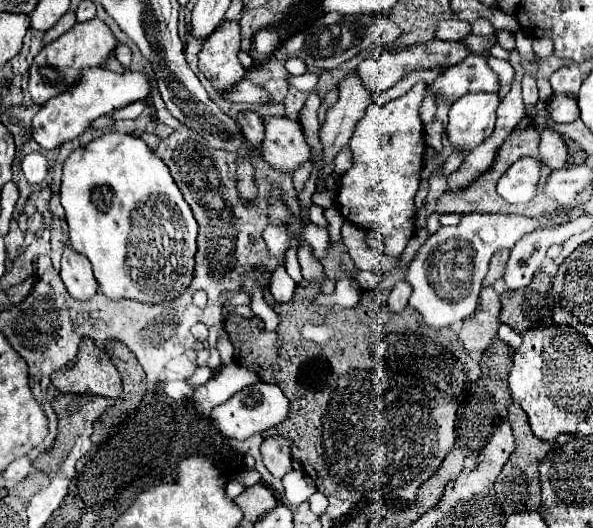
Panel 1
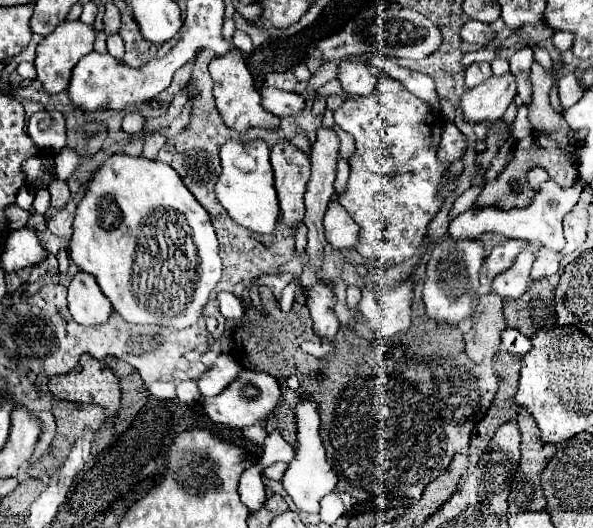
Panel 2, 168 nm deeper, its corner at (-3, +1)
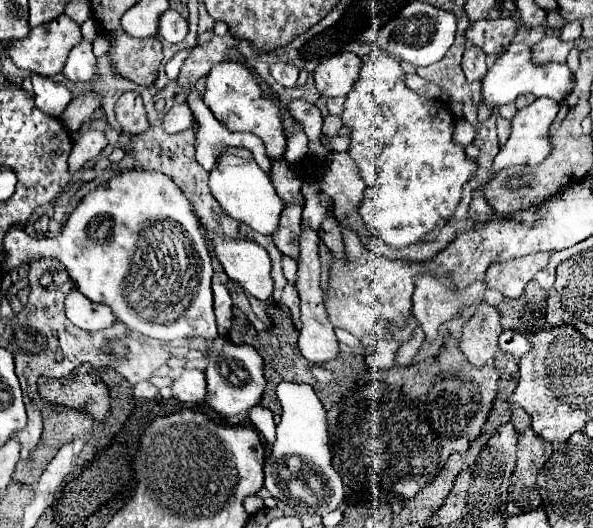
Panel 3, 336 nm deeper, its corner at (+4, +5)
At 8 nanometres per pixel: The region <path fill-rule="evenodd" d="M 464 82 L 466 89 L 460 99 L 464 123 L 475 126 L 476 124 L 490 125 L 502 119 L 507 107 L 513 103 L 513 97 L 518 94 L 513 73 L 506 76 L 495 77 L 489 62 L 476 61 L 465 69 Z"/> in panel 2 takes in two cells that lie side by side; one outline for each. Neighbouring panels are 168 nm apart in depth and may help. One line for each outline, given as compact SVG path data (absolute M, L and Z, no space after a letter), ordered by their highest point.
M473 62L465 69L464 82L466 89L476 88L486 80L490 80L491 76L493 76L493 72L489 62Z
M513 73L506 76L491 76L476 88L465 89L460 99L464 123L490 125L502 119L507 107L513 103L513 97L518 94Z

